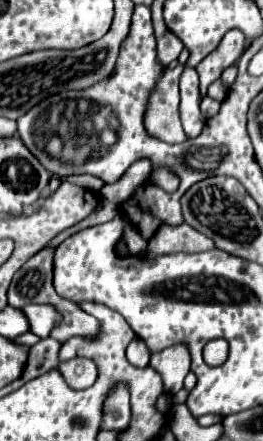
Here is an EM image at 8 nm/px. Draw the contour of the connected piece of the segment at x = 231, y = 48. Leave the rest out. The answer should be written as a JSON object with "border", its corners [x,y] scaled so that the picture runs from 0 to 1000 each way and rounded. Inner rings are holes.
{"border":[[[871,70],[871,75],[848,84],[840,102],[833,102],[810,120],[795,120],[795,125],[741,152],[749,166],[757,166],[757,179],[764,179],[757,206],[764,206],[772,220],[787,215],[787,197],[795,197],[817,179],[833,179],[840,166],[848,166],[871,147],[886,147],[886,143],[909,134],[909,125],[916,125],[916,116],[924,116],[924,93],[932,93],[932,79],[924,79],[916,70]]]}

